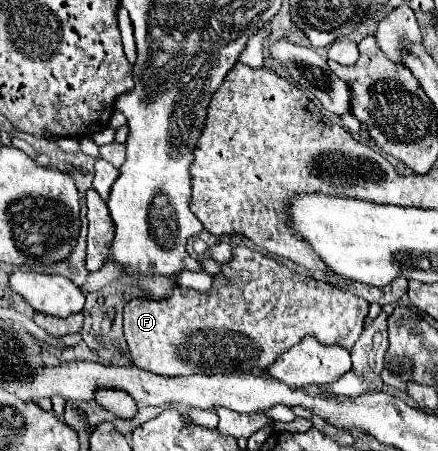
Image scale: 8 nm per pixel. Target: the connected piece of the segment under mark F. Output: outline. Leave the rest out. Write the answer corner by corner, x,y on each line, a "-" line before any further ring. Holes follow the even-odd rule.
233,246
233,260
223,264
221,274
213,278
213,290
209,294
177,286
171,296
161,302
131,300
125,306
123,330
133,364
141,370
149,370
161,376
229,374
239,370
251,372
255,368
269,368
279,354
299,344
299,340
307,334
315,336
323,344
339,344
351,350
363,332
367,310
369,302
357,298
351,292
339,290
329,282
291,272
287,266
245,246
-
227,278
233,282
233,286
225,284

